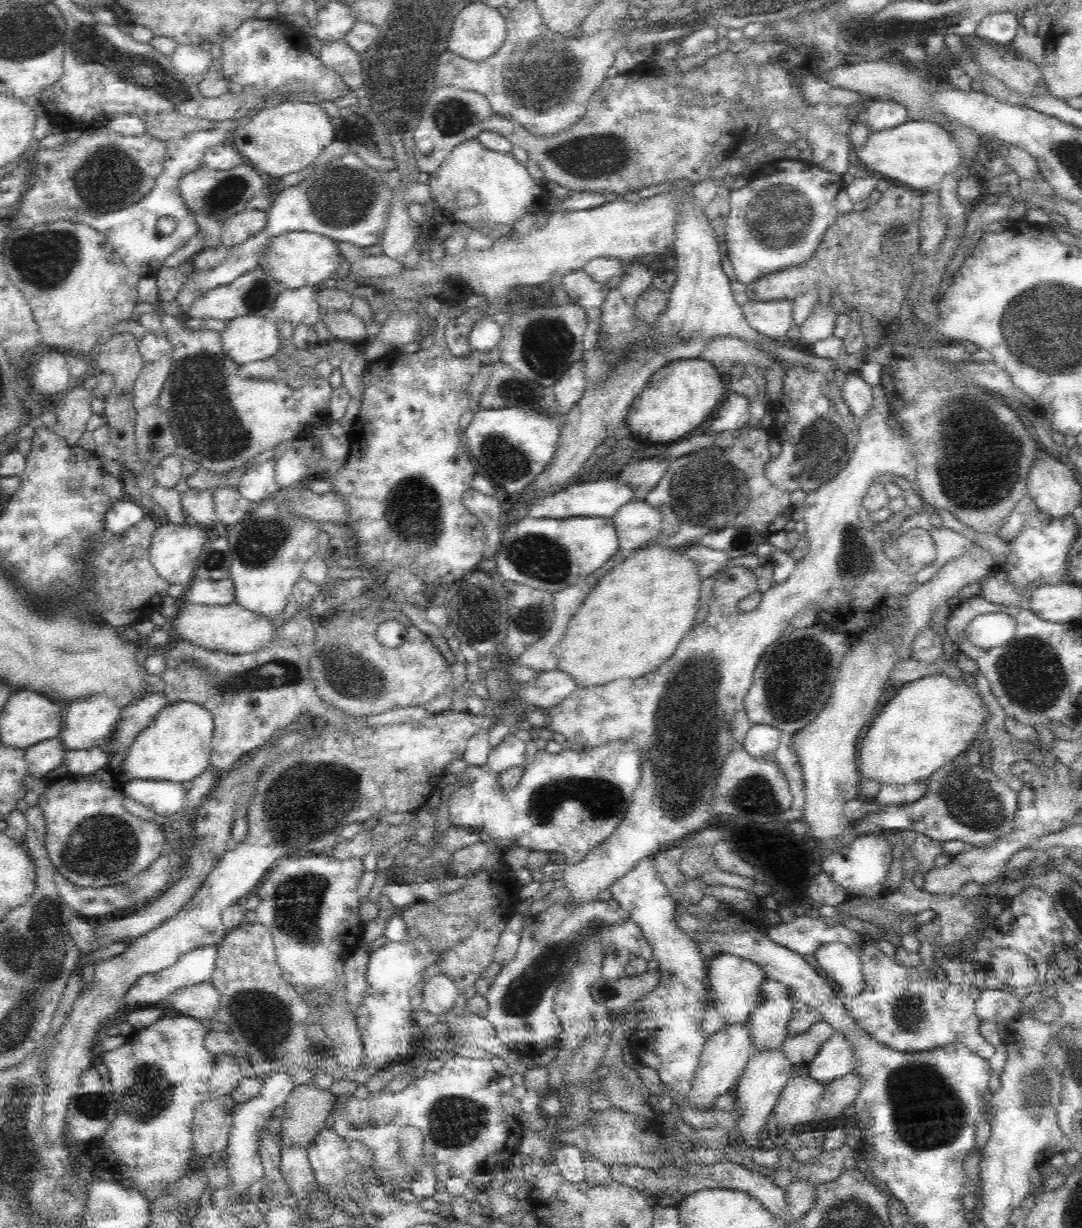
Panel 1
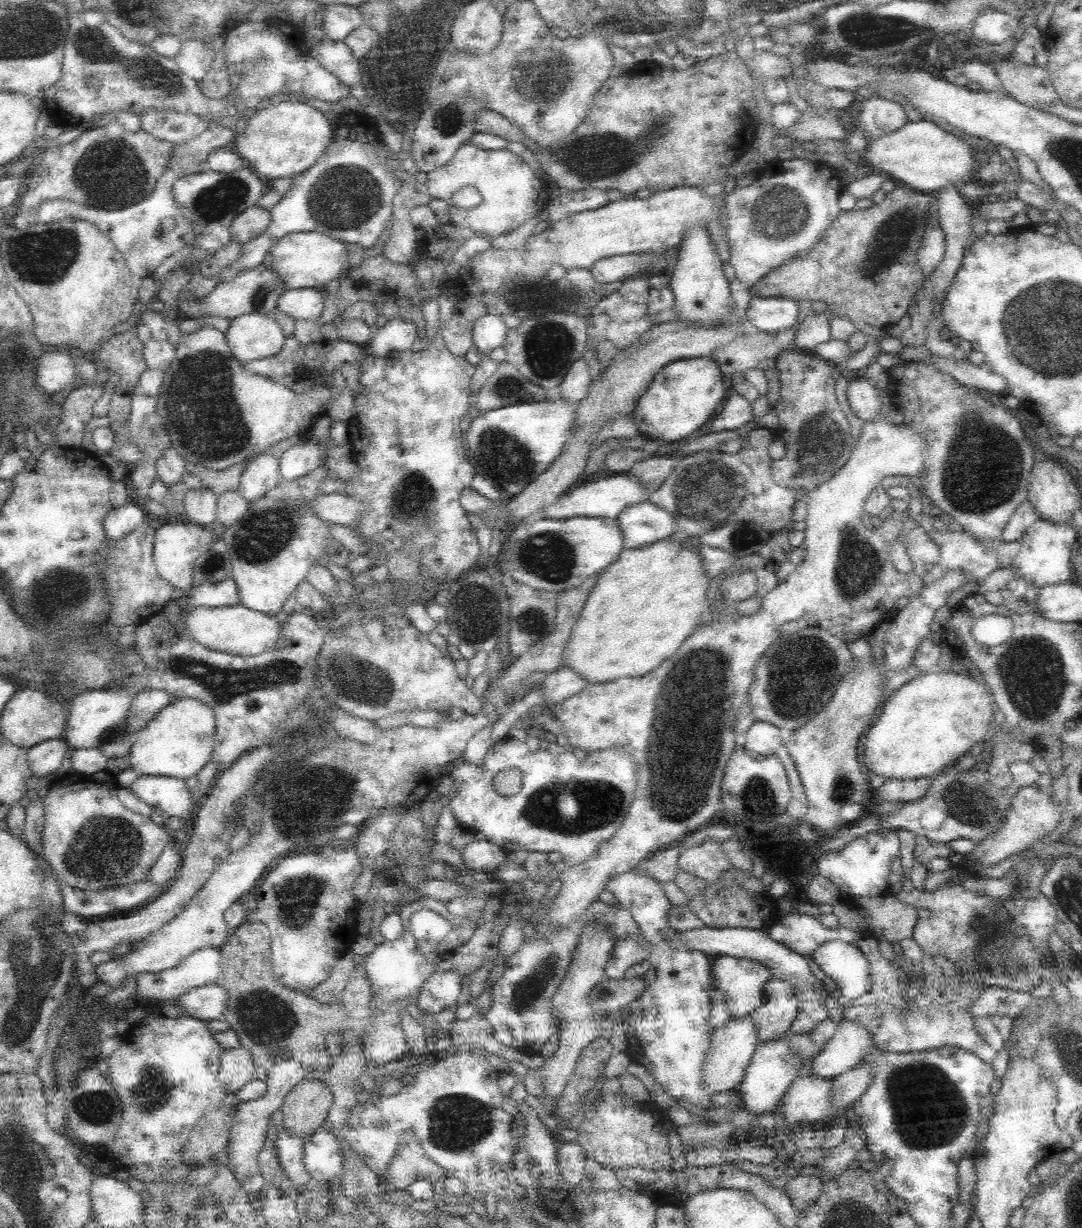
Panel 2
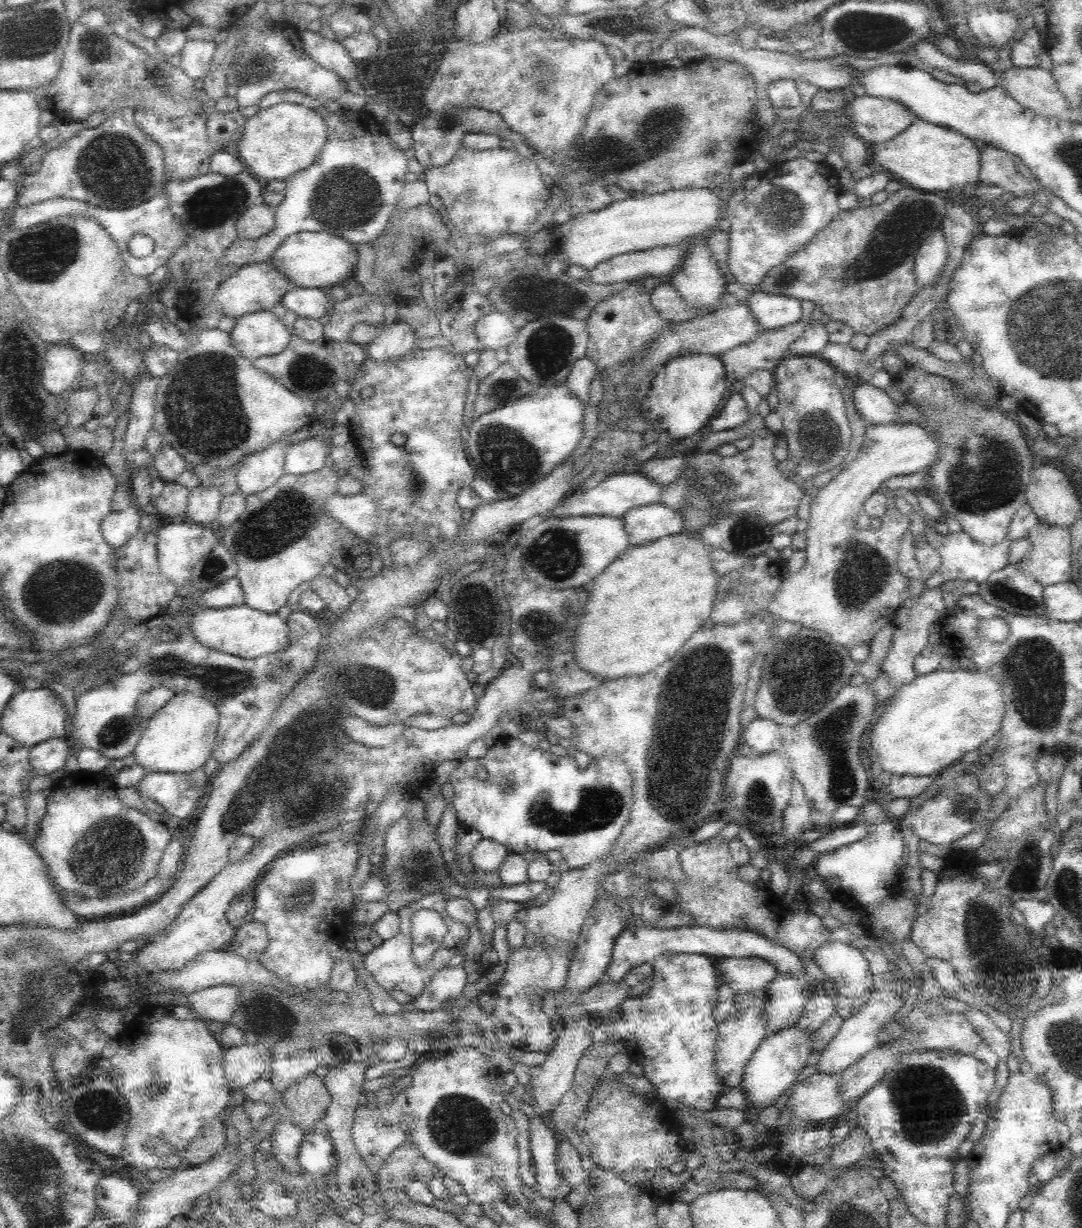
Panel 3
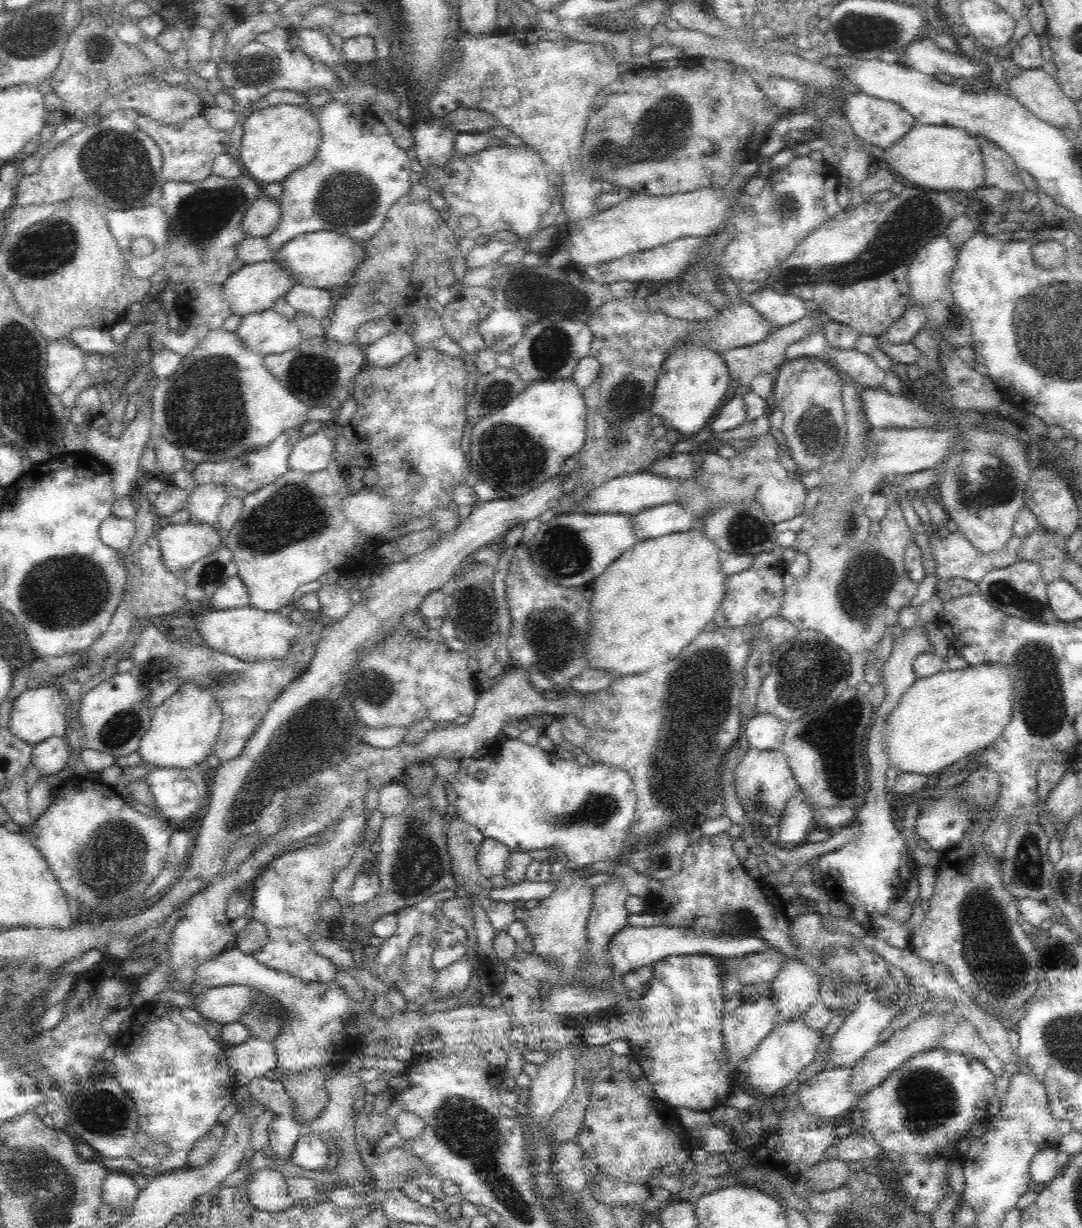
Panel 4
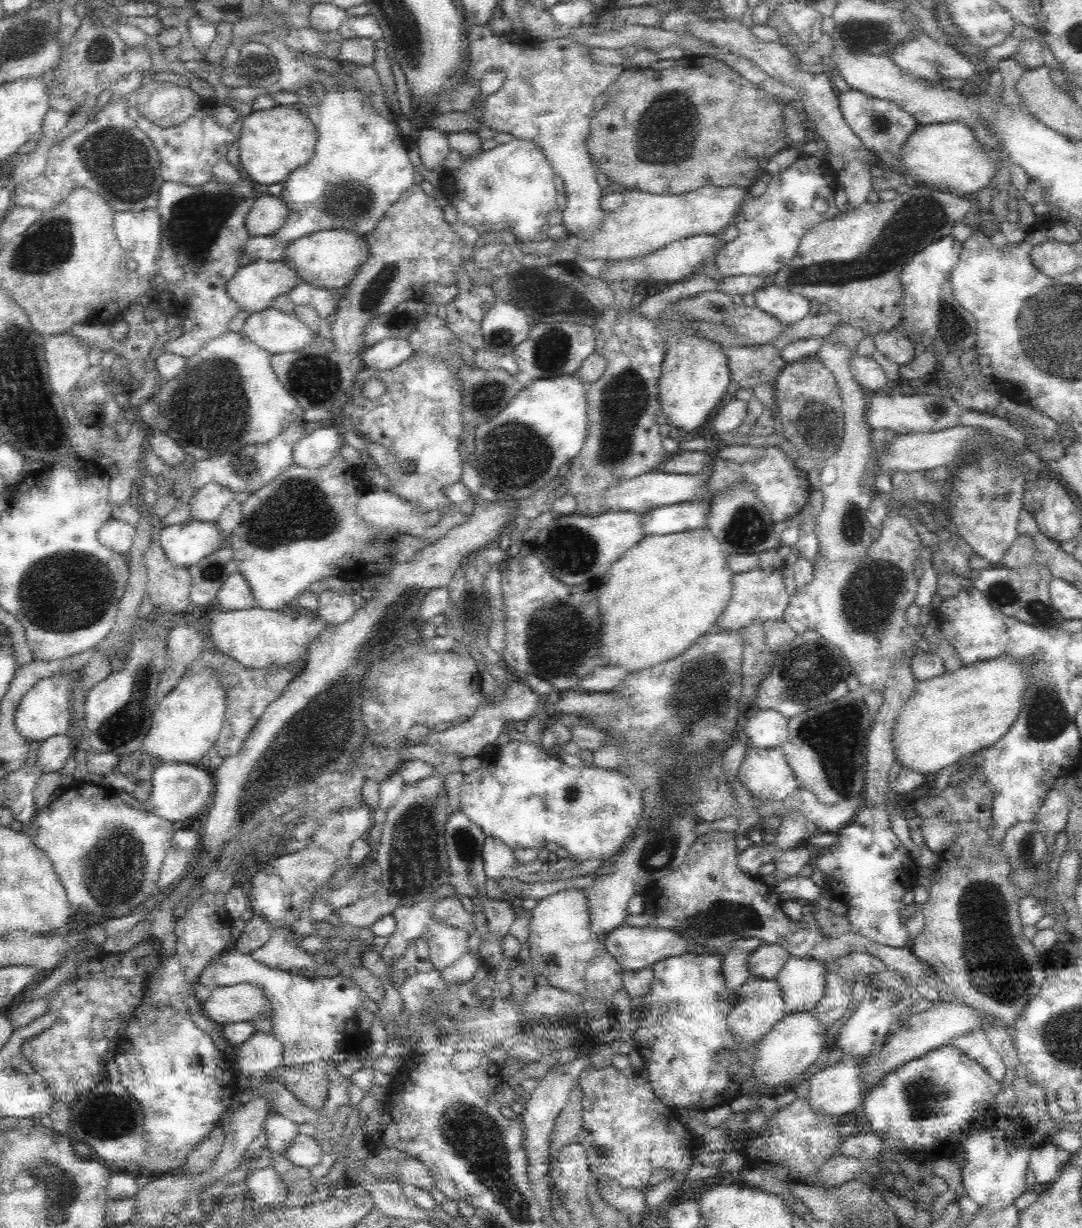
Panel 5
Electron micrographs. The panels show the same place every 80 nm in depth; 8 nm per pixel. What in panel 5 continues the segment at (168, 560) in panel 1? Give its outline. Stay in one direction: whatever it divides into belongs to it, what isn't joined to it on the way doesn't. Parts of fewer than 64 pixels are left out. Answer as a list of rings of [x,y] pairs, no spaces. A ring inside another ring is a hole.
[[[197,520],[166,525],[158,542],[168,560],[176,567],[191,567],[225,545],[215,523]]]

